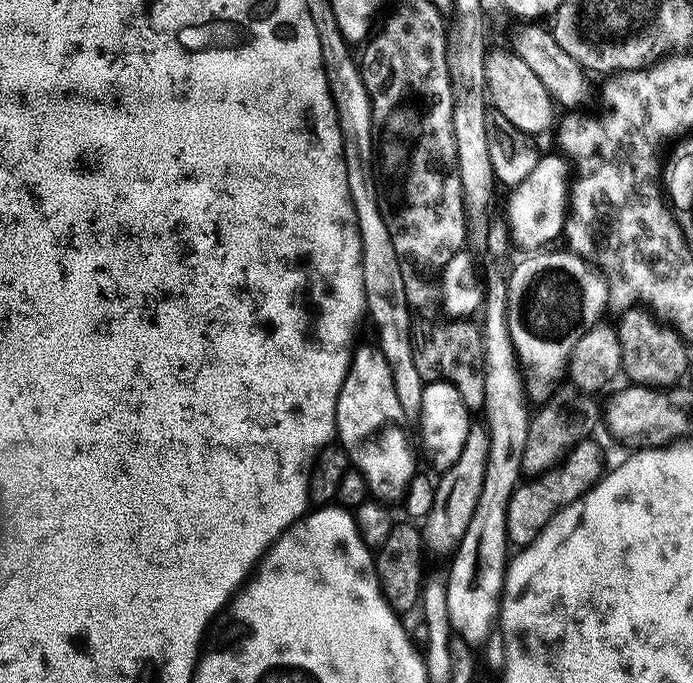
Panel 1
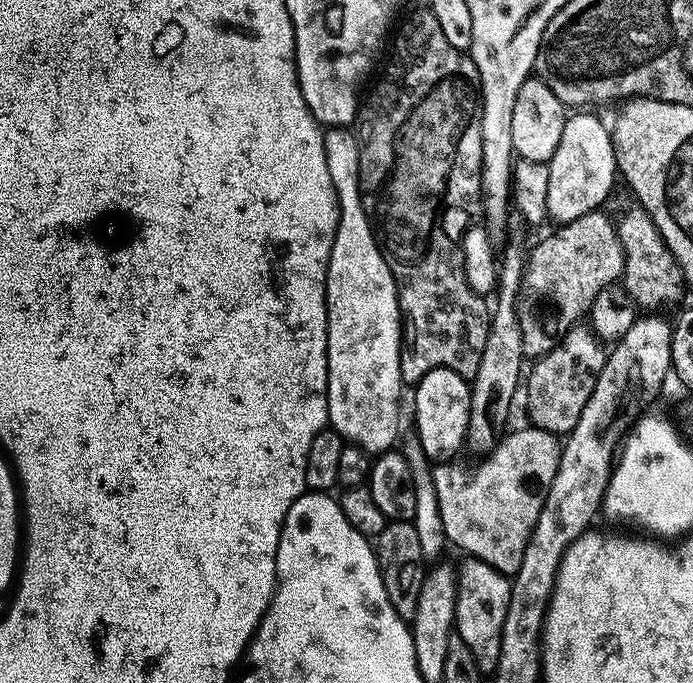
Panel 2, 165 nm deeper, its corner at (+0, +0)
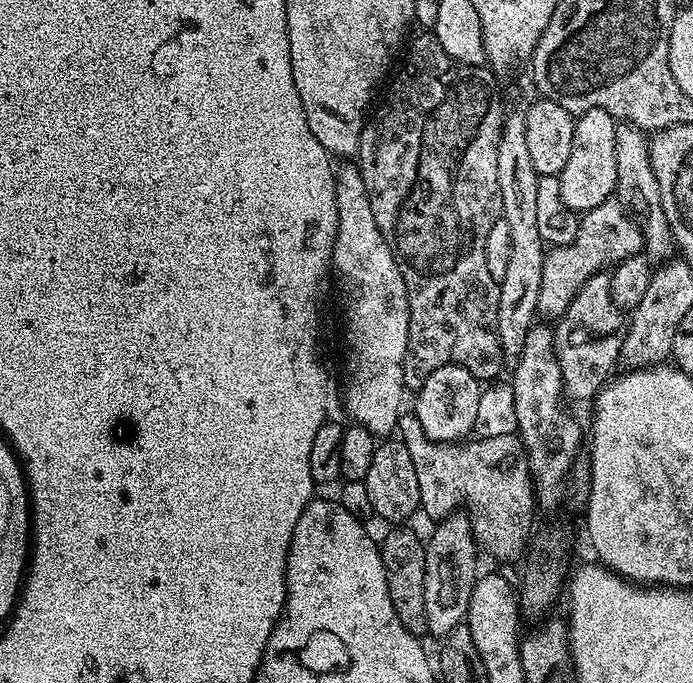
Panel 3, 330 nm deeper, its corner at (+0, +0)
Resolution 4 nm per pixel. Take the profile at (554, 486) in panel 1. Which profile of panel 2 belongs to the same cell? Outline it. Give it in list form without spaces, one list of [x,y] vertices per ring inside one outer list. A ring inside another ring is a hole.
[[[535,426],[520,428],[501,439],[461,488],[443,485],[439,489],[440,512],[445,538],[471,557],[480,559],[509,578],[522,566],[526,542],[546,502],[550,482],[558,474],[562,440],[555,432]]]

